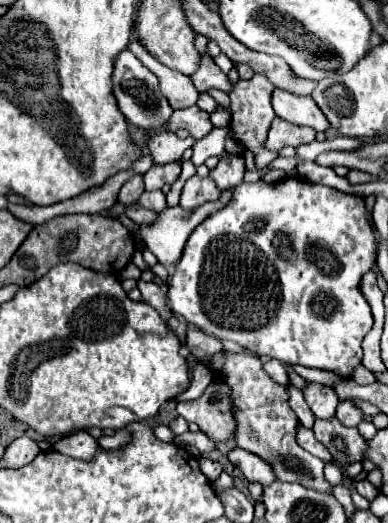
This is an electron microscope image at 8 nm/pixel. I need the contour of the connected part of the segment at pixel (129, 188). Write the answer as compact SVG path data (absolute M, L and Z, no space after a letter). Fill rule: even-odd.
M135 175L130 178L119 192L119 202L121 204L133 204L139 200L139 196L144 192L144 182L142 175Z

